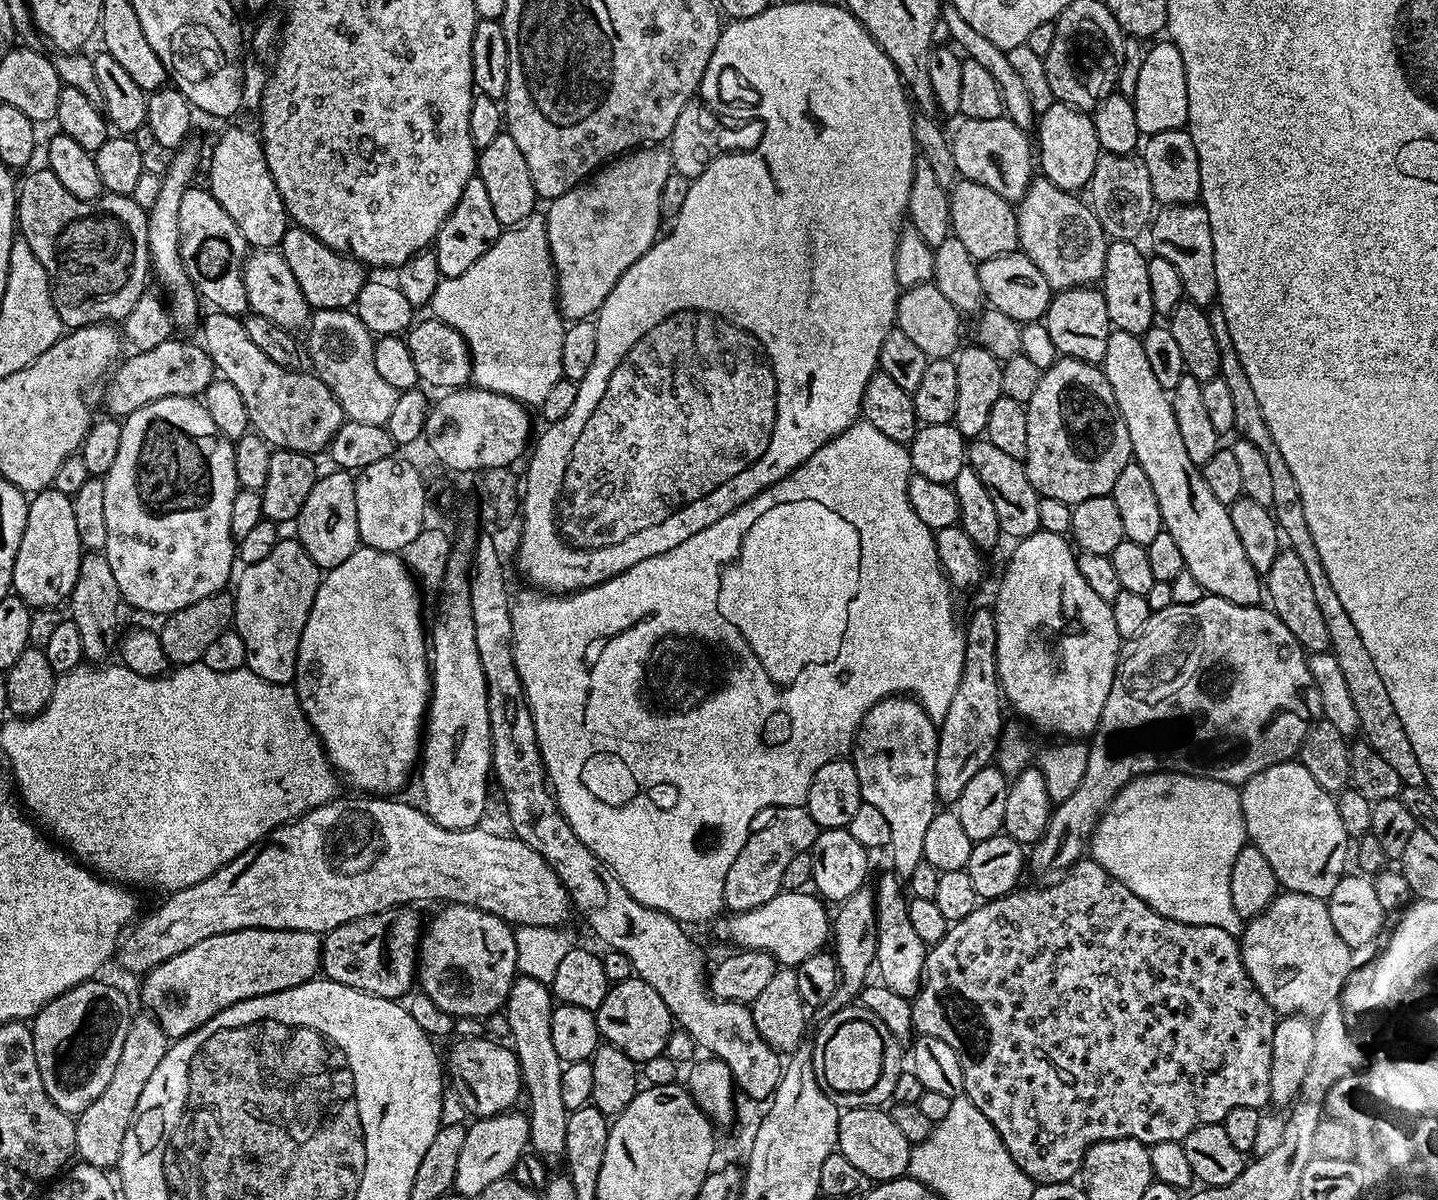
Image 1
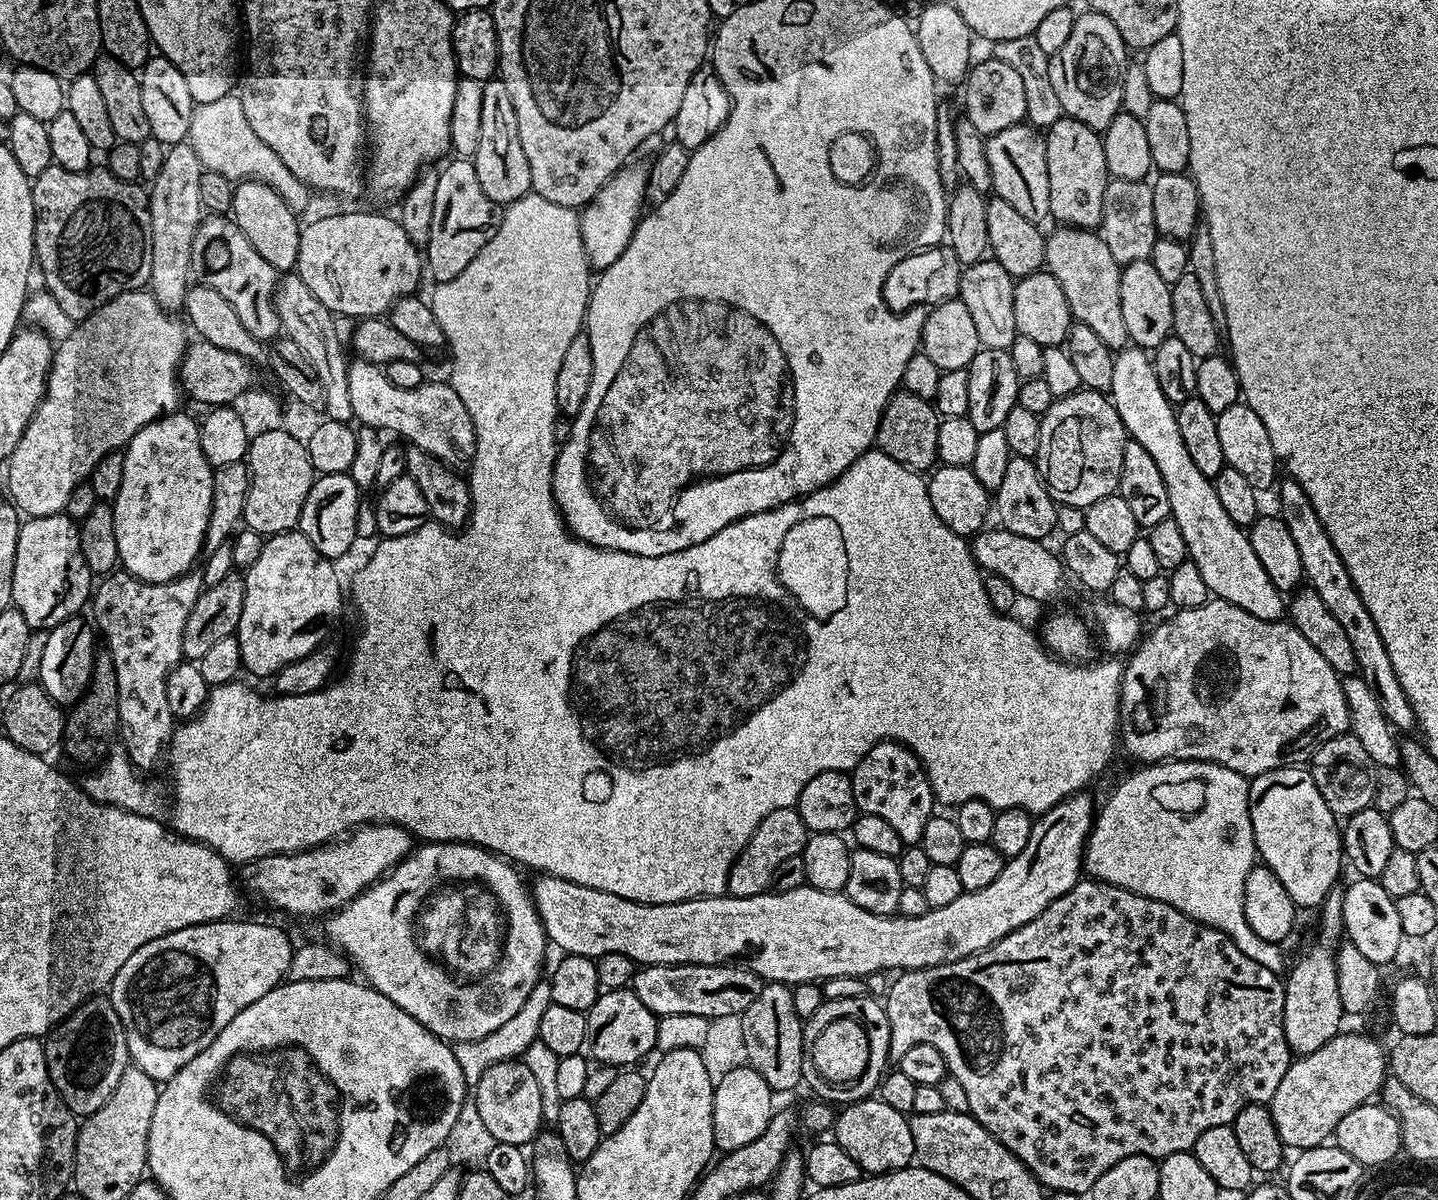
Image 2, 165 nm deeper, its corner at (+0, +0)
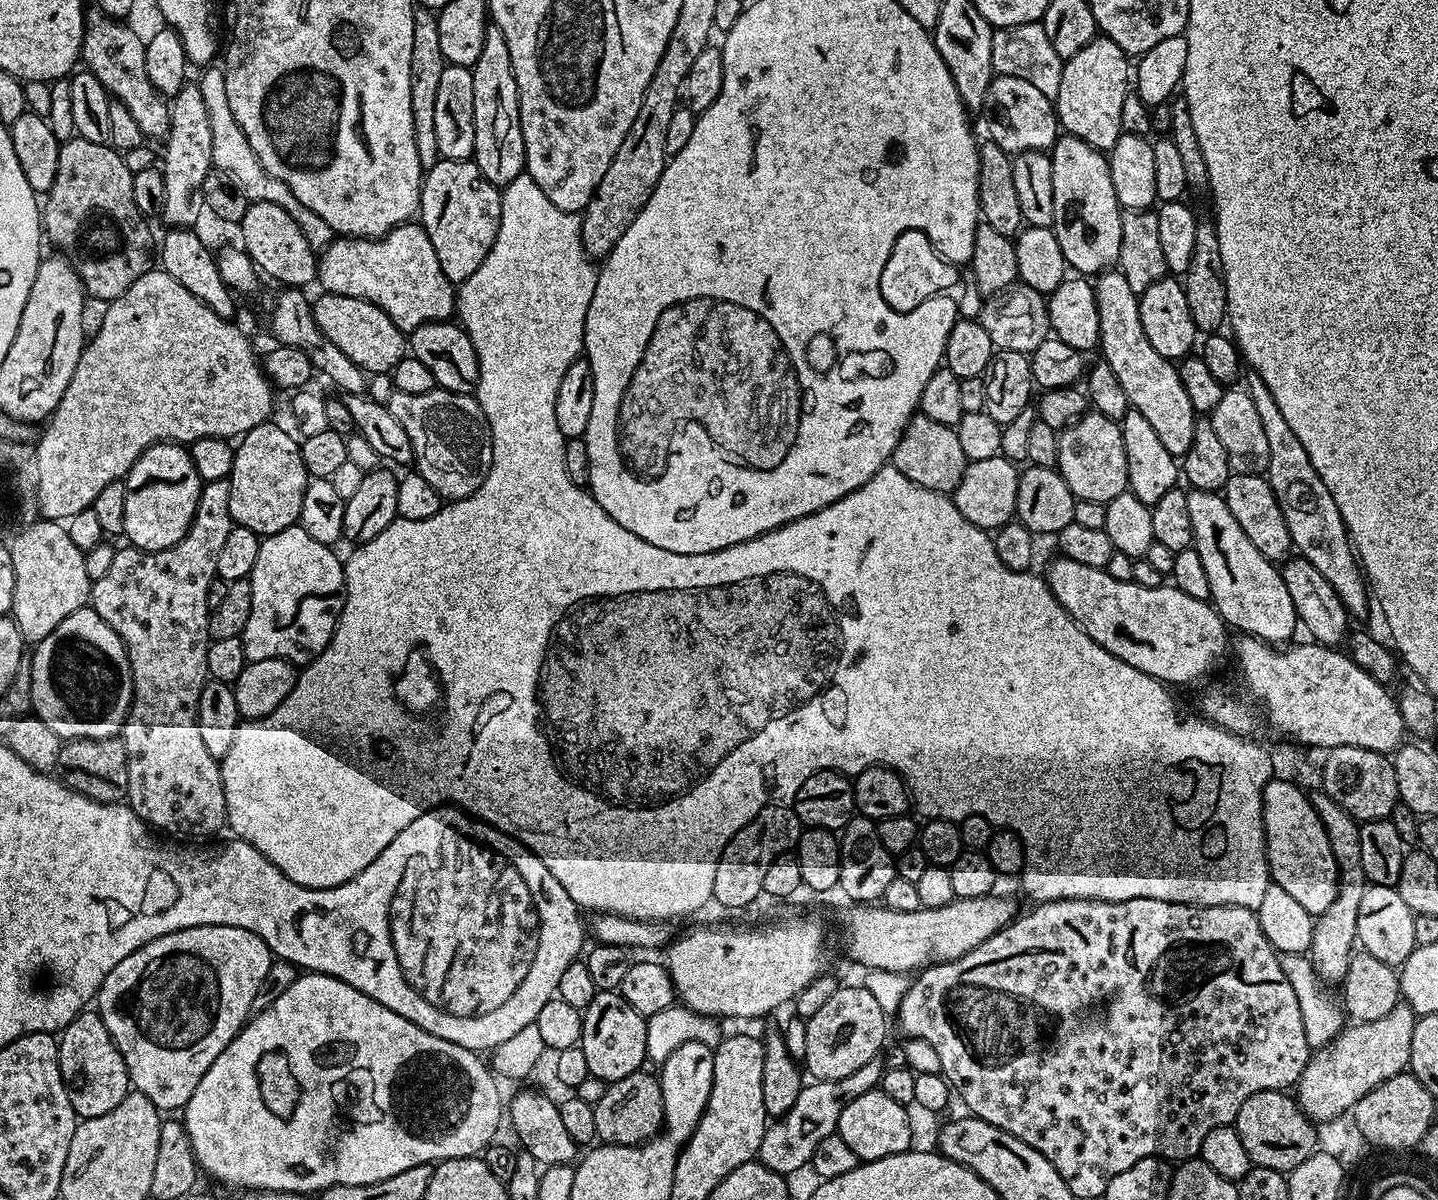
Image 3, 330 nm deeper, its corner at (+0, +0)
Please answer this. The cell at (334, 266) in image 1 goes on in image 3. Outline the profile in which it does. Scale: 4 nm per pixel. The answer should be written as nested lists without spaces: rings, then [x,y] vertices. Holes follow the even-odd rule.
[[[409,222],[375,238],[336,238],[318,256],[318,284],[324,292],[362,298],[378,306],[406,334],[426,322],[452,320],[457,289],[442,274],[438,254],[419,223]]]

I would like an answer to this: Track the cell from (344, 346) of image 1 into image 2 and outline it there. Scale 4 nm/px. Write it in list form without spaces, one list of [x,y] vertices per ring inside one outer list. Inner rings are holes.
[[[353,359],[348,365],[350,378],[350,406],[353,417],[361,420],[368,428],[385,428],[405,436],[411,447],[434,454],[442,463],[457,470],[464,470],[472,464],[476,453],[476,431],[462,398],[453,390],[451,383],[431,384],[425,382],[414,390],[401,390],[386,378],[383,367],[369,360]]]

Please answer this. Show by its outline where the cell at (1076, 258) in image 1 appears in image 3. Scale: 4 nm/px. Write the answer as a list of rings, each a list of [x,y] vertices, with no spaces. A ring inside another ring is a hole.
[[[1109,270],[1095,277],[1096,301],[1098,302],[1098,326],[1100,327],[1099,355],[1114,370],[1122,390],[1126,390],[1129,405],[1150,422],[1158,433],[1162,446],[1170,454],[1182,458],[1194,442],[1194,426],[1198,419],[1189,394],[1183,388],[1178,367],[1173,361],[1162,358],[1146,338],[1142,330],[1140,297],[1130,290],[1130,282],[1119,270]]]

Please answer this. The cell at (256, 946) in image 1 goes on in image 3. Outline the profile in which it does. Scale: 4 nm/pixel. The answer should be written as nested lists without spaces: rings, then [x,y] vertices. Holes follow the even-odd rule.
[[[194,926],[154,938],[134,950],[102,982],[94,1001],[106,1028],[128,1067],[131,1087],[141,1092],[154,1106],[183,1109],[190,1102],[206,1070],[230,1046],[230,1042],[253,1015],[252,1003],[273,955],[268,943],[250,930],[238,926]]]

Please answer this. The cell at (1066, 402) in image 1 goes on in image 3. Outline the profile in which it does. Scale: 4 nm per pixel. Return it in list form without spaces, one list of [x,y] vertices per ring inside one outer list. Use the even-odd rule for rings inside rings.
[[[1089,411],[1087,416],[1059,433],[1059,438],[1056,468],[1077,500],[1089,500],[1105,505],[1126,491],[1126,446],[1122,446],[1122,434],[1117,421]]]

